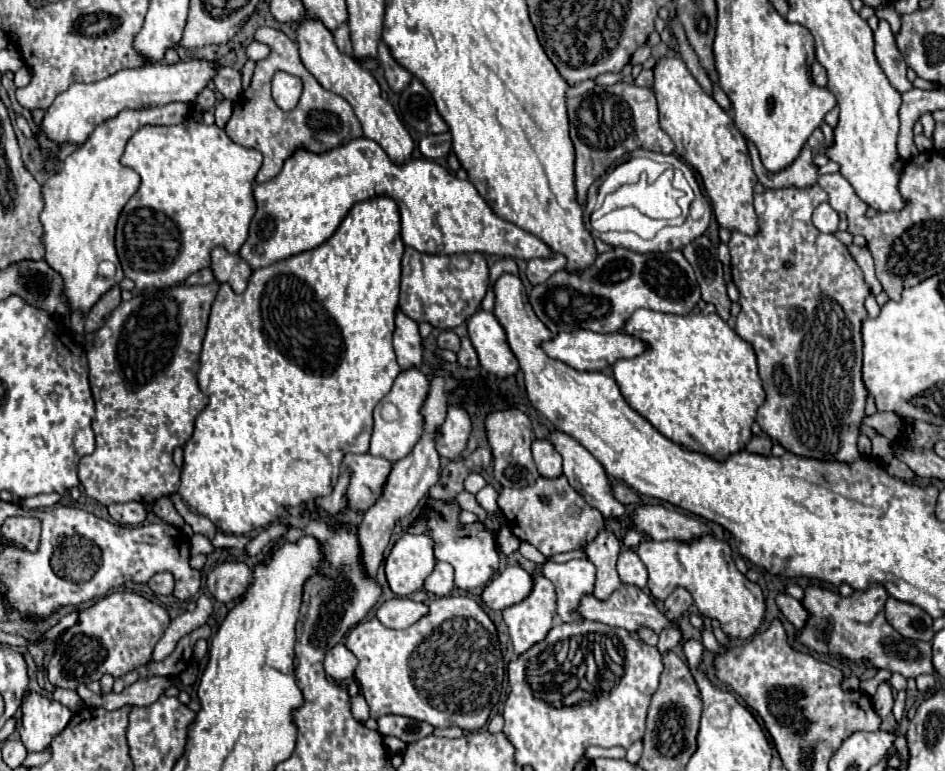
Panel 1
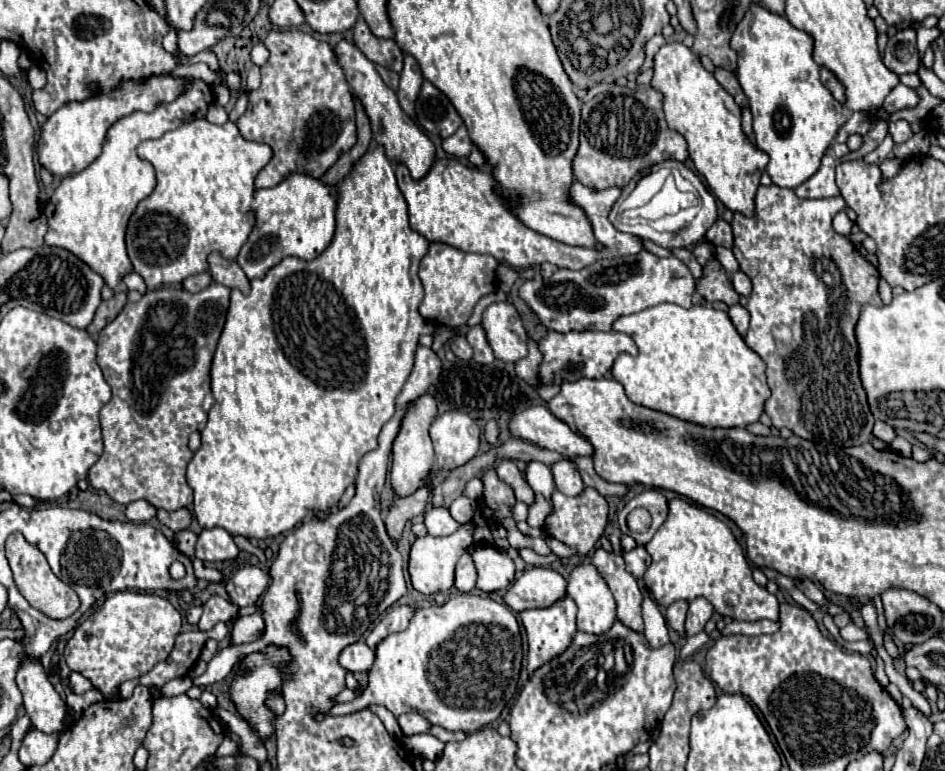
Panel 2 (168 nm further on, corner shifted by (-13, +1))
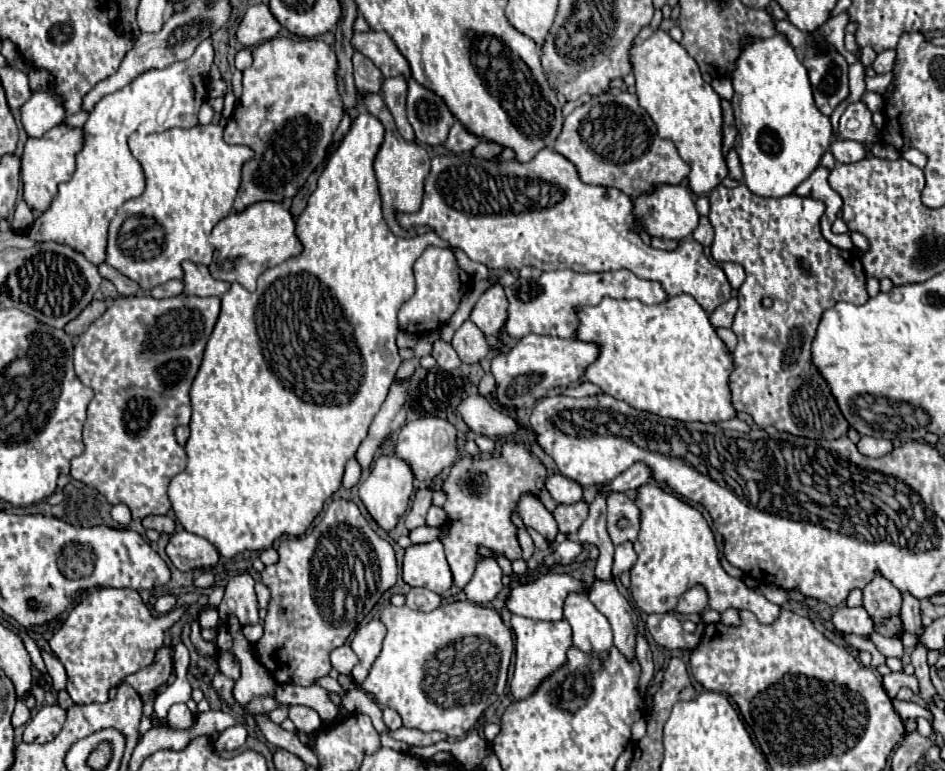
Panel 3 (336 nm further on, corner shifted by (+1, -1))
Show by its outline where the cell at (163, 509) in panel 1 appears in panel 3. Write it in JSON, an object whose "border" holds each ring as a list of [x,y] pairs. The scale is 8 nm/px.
{"border":[[[149,515],[149,517],[143,519],[143,527],[145,529],[155,529],[159,533],[169,533],[169,535],[175,531],[175,523],[167,515]]]}

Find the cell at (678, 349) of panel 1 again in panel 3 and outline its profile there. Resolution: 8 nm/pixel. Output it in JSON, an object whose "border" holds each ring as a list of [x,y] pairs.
{"border":[[[687,293],[667,297],[663,303],[645,305],[637,299],[613,299],[603,297],[595,307],[577,307],[577,333],[579,341],[593,341],[601,353],[585,369],[585,379],[599,385],[607,395],[629,403],[633,409],[649,411],[659,417],[669,417],[677,421],[701,421],[717,423],[727,421],[735,415],[729,393],[729,375],[733,371],[733,361],[717,337],[715,327],[709,323],[705,309]]]}

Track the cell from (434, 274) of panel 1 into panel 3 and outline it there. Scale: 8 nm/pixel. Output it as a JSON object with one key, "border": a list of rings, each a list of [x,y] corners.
{"border":[[[427,247],[421,257],[415,261],[415,279],[417,291],[415,295],[401,305],[399,309],[399,329],[411,335],[423,335],[441,329],[449,317],[457,311],[463,295],[471,287],[471,277],[457,265],[453,251],[441,247]]]}

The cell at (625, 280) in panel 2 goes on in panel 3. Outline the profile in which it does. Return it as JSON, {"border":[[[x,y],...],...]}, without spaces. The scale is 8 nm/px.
{"border":[[[573,269],[541,273],[537,279],[517,279],[511,287],[505,289],[509,299],[509,317],[501,329],[503,335],[521,339],[529,333],[553,335],[561,339],[571,339],[577,329],[577,305],[597,305],[603,297],[615,299],[639,299],[641,303],[663,303],[667,293],[657,281],[639,279],[629,269],[609,271],[609,273],[577,273]]]}

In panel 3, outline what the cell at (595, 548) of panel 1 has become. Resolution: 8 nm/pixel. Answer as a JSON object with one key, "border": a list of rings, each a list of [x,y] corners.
{"border":[[[595,579],[589,593],[591,603],[609,619],[615,647],[627,657],[635,659],[635,637],[637,637],[637,615],[633,613],[629,601],[617,591],[617,585],[611,581]]]}

